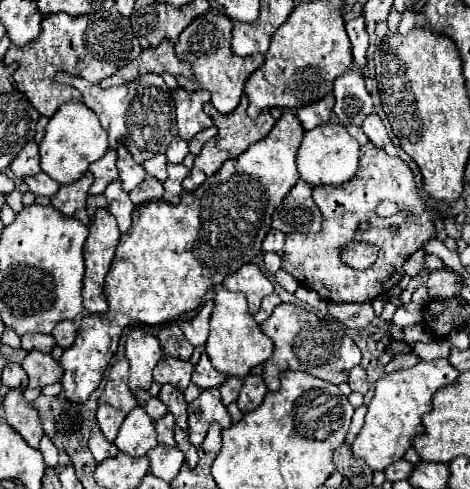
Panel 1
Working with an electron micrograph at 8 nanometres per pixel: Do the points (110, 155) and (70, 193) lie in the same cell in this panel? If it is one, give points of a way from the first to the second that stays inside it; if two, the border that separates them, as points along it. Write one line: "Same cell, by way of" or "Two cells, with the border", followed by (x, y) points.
Two cells, with the border (89, 171), (91, 172), (94, 178), (93, 183), (89, 188), (90, 195)

